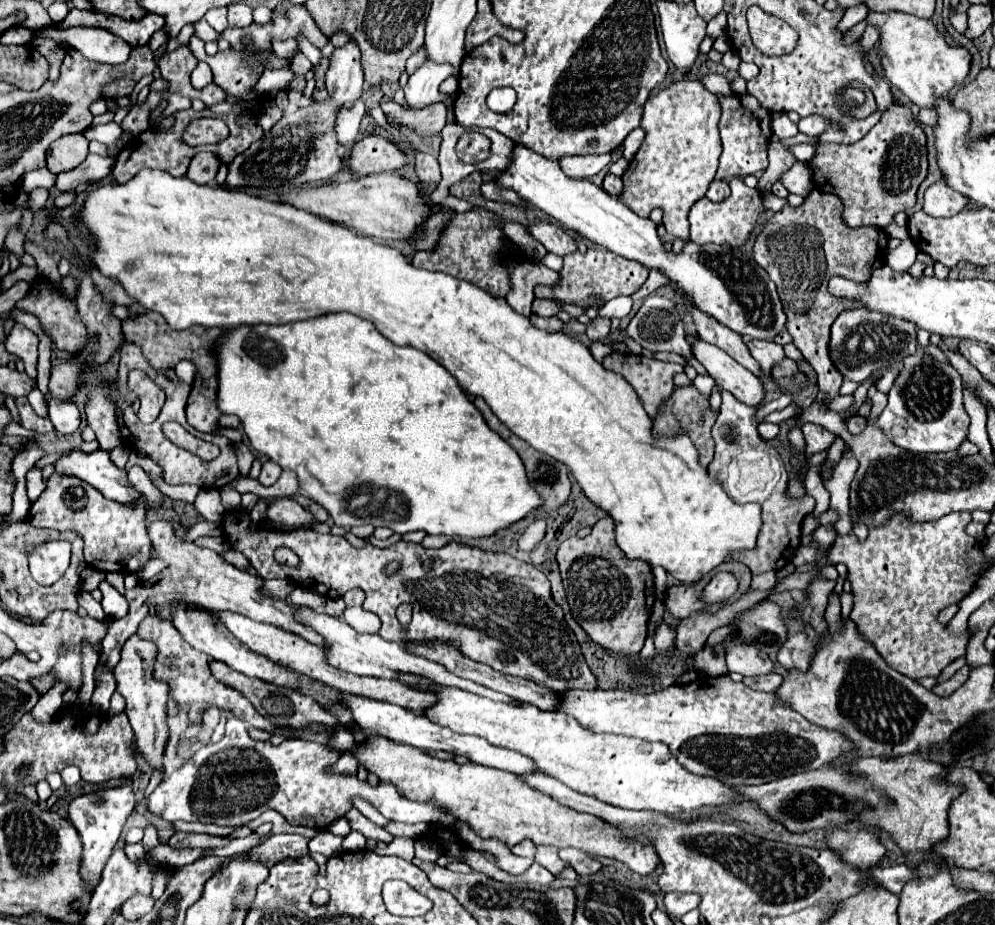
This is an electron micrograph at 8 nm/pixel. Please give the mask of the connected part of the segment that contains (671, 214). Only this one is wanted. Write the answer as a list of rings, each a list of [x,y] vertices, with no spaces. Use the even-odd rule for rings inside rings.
[[[680,79],[650,95],[640,123],[646,137],[622,175],[624,193],[620,201],[640,217],[648,217],[654,207],[662,207],[666,231],[688,241],[688,211],[706,195],[722,153],[718,121],[720,101],[698,79]]]

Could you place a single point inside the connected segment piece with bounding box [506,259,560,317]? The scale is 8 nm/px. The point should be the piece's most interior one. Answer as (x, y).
(523, 277)

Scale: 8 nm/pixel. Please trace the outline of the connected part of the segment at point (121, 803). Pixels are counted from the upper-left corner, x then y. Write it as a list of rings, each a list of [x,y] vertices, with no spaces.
[[[128,783],[122,785],[122,787],[116,787],[116,789],[102,789],[98,793],[80,795],[80,797],[70,801],[68,819],[78,829],[80,839],[82,839],[80,877],[82,877],[86,889],[92,891],[98,885],[102,869],[104,869],[108,857],[112,855],[112,849],[114,849],[114,845],[116,845],[118,837],[120,837],[120,831],[122,831],[124,823],[132,815],[134,805],[136,805],[136,799],[134,799],[132,787]]]

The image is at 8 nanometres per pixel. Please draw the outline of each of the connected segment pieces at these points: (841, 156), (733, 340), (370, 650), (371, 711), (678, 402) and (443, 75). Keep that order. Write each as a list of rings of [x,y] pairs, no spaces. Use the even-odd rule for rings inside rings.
[[[900,103],[892,105],[892,109],[888,109],[888,113],[882,115],[880,123],[874,125],[856,143],[850,143],[850,145],[824,143],[824,141],[820,141],[820,137],[808,137],[808,135],[802,135],[802,133],[798,133],[796,137],[790,137],[790,139],[782,139],[780,143],[786,149],[790,149],[792,145],[798,145],[798,143],[810,143],[816,149],[814,157],[806,163],[806,167],[812,171],[814,187],[820,187],[824,193],[834,193],[842,199],[844,204],[843,220],[852,229],[863,225],[886,227],[888,223],[892,223],[894,213],[900,213],[900,211],[906,211],[906,209],[914,207],[916,205],[916,189],[924,181],[926,169],[928,169],[926,135],[920,129],[920,125],[916,123],[912,111],[906,105],[900,105]]]
[[[692,309],[692,319],[696,325],[696,331],[700,335],[702,341],[708,341],[716,347],[720,347],[722,351],[726,351],[730,357],[734,357],[740,365],[744,365],[746,369],[750,369],[756,377],[764,377],[764,371],[760,369],[758,361],[750,355],[748,347],[744,345],[742,337],[734,331],[730,331],[728,327],[712,321],[712,317],[708,317],[706,313],[700,313],[700,309]]]
[[[302,607],[296,611],[296,617],[302,619],[306,625],[310,625],[312,629],[316,629],[324,639],[326,639],[326,645],[324,645],[324,651],[326,651],[326,657],[328,657],[328,663],[336,669],[342,669],[342,671],[348,671],[348,673],[356,673],[356,675],[370,675],[370,677],[382,677],[382,679],[390,679],[390,681],[400,681],[400,675],[404,673],[410,673],[410,675],[416,675],[416,677],[424,677],[428,681],[432,681],[432,685],[428,689],[434,689],[436,685],[442,685],[442,687],[458,687],[458,689],[464,689],[464,691],[470,691],[474,695],[480,695],[480,697],[488,697],[492,701],[502,701],[502,703],[508,703],[508,705],[520,705],[520,701],[514,701],[512,697],[504,695],[504,693],[498,693],[498,691],[492,691],[492,689],[486,689],[470,679],[462,679],[454,673],[450,673],[444,665],[440,663],[434,663],[426,657],[420,657],[420,655],[414,655],[412,651],[406,649],[404,643],[392,643],[392,641],[384,641],[380,635],[372,633],[372,635],[362,635],[362,633],[356,633],[352,627],[346,625],[346,621],[342,619],[336,619],[336,617],[330,617],[326,613],[318,613],[314,609],[308,609],[308,607]]]
[[[344,697],[348,707],[352,709],[352,715],[356,717],[356,723],[362,729],[368,729],[370,733],[376,731],[376,735],[382,735],[386,739],[392,739],[396,743],[404,743],[404,745],[412,745],[418,749],[434,749],[434,751],[448,751],[452,755],[462,755],[468,761],[476,763],[476,765],[484,765],[484,767],[492,767],[492,769],[500,769],[500,771],[508,771],[514,775],[528,775],[528,773],[538,773],[540,769],[536,767],[536,763],[512,749],[504,749],[504,747],[496,747],[490,745],[486,739],[480,737],[472,737],[472,735],[460,735],[450,731],[448,727],[442,727],[434,721],[430,721],[424,715],[418,715],[414,711],[406,711],[398,705],[390,705],[390,703],[382,703],[382,701],[368,701],[366,697]]]
[[[694,385],[676,387],[672,391],[672,395],[660,407],[660,413],[654,419],[654,431],[656,433],[662,433],[662,435],[674,435],[674,433],[688,435],[692,439],[692,443],[696,445],[698,453],[700,453],[700,463],[704,467],[708,467],[710,461],[712,461],[712,457],[714,457],[714,439],[710,435],[710,429],[712,429],[716,417],[718,417],[718,411],[714,411],[710,407],[708,397],[706,395],[700,395],[700,391]]]
[[[426,59],[426,61],[410,75],[410,79],[408,79],[406,87],[404,87],[404,95],[406,95],[408,105],[410,105],[412,109],[422,109],[422,107],[432,105],[432,103],[444,103],[449,101],[450,104],[453,104],[457,99],[456,93],[442,94],[438,91],[440,83],[442,83],[444,79],[452,77],[452,75],[458,75],[458,69],[452,67],[450,63],[436,63],[436,61],[432,61],[432,59]]]

